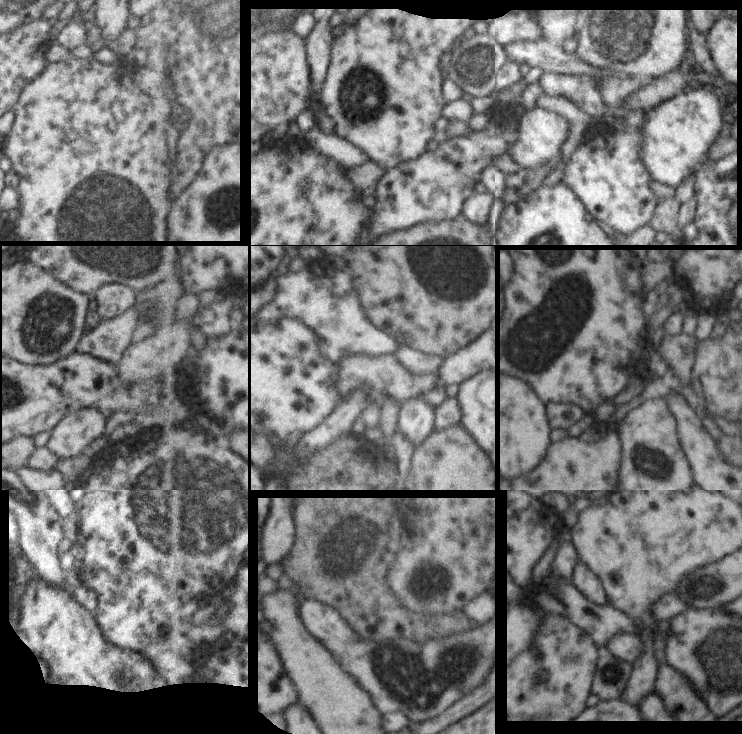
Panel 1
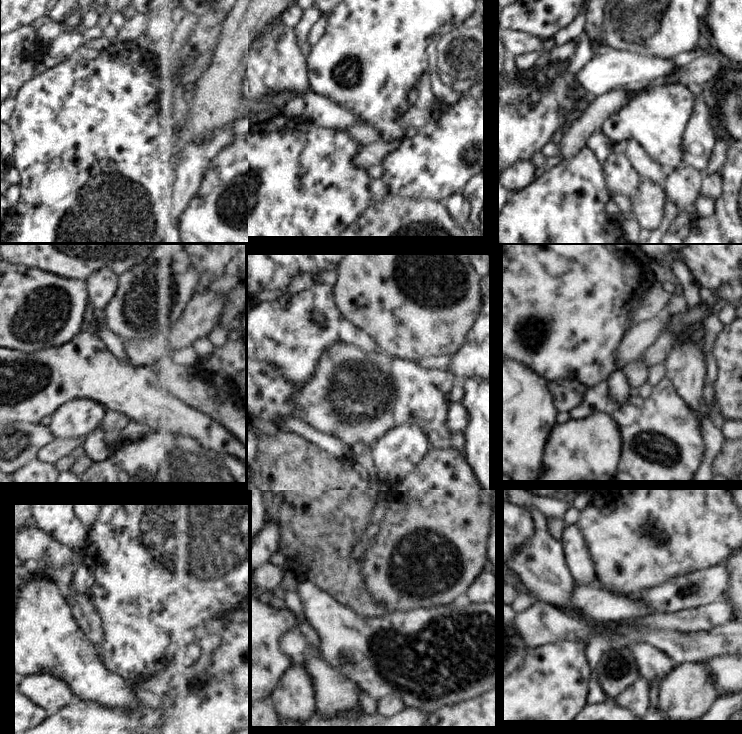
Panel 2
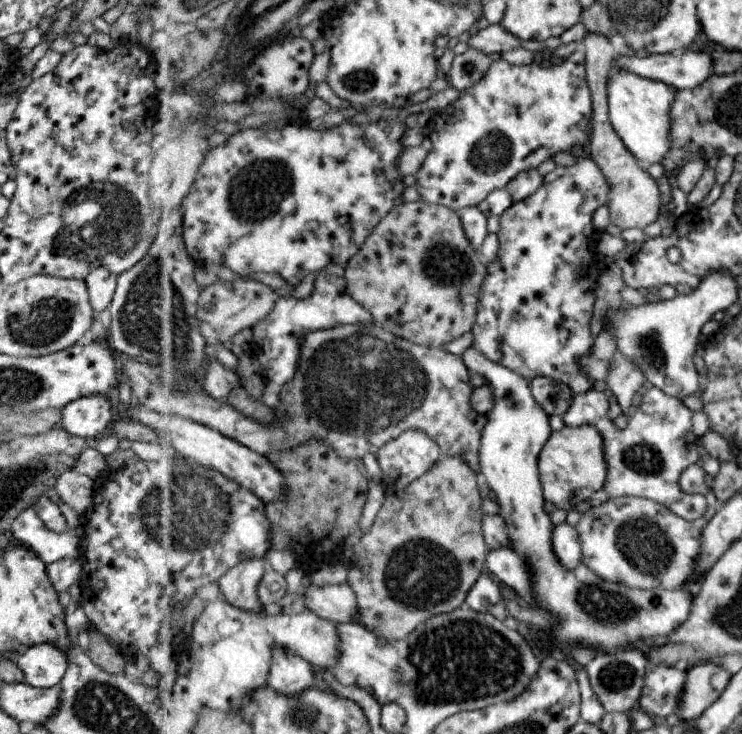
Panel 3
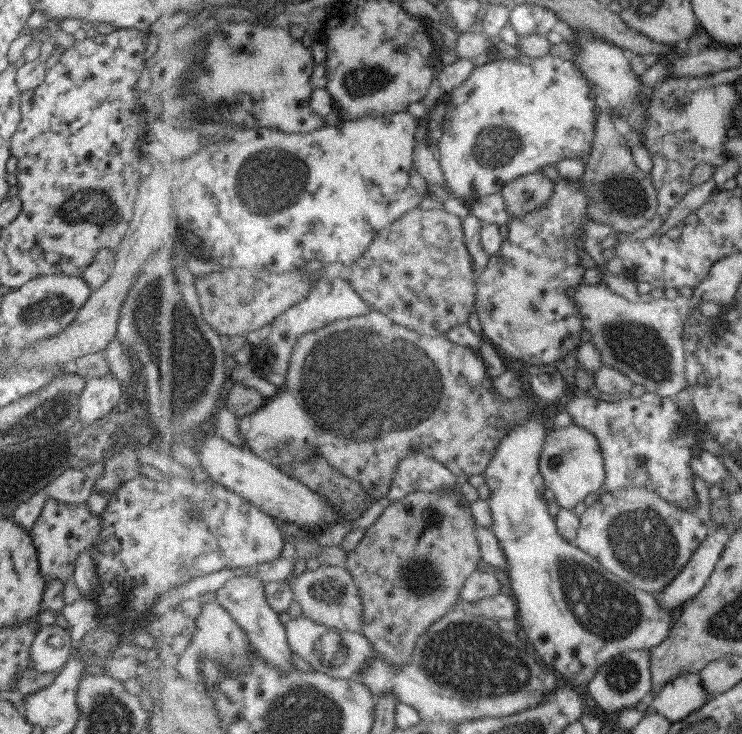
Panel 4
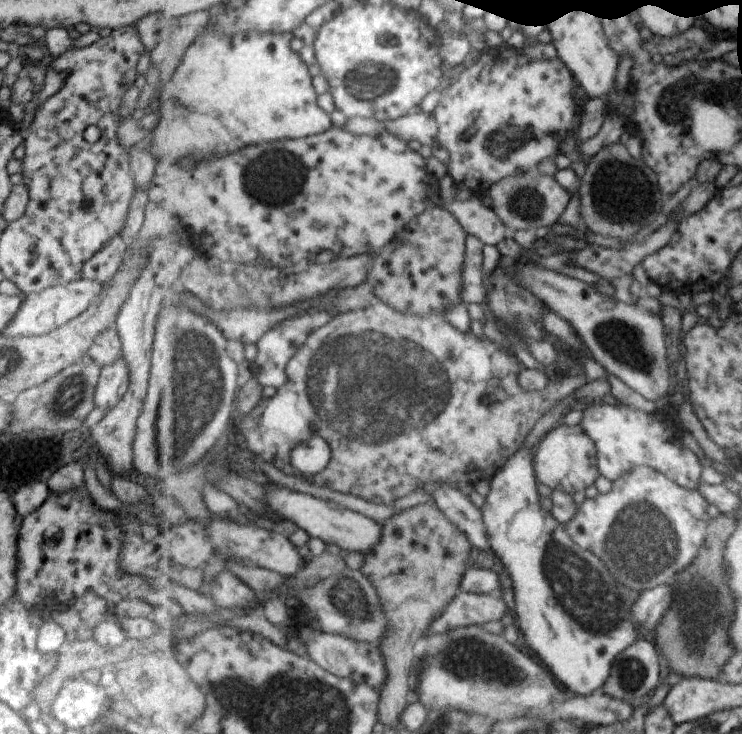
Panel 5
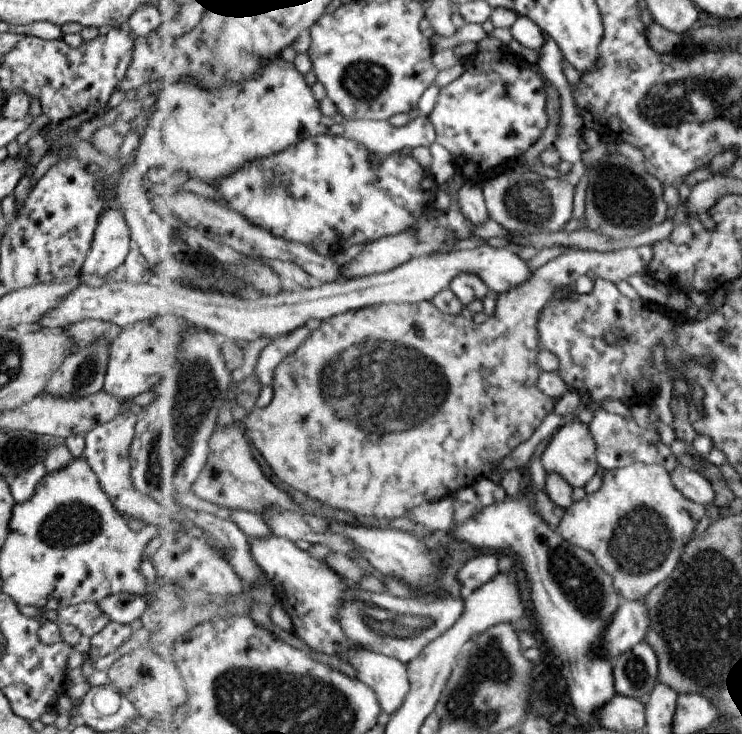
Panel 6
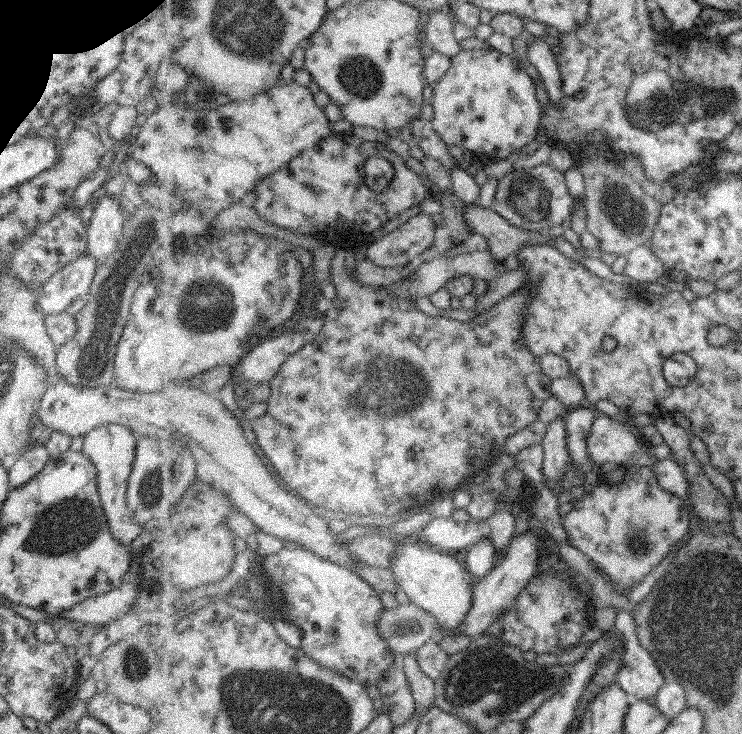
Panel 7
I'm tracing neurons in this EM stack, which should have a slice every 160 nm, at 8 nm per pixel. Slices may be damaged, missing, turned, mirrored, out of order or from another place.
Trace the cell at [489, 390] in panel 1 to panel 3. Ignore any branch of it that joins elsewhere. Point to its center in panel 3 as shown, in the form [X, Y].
[603, 615]

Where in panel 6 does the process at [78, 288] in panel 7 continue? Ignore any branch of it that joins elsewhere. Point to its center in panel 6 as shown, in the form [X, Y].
[29, 304]

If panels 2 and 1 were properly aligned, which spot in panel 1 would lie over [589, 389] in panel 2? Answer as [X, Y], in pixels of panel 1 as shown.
[586, 404]

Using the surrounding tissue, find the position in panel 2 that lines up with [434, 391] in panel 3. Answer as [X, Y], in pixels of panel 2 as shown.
[428, 401]

